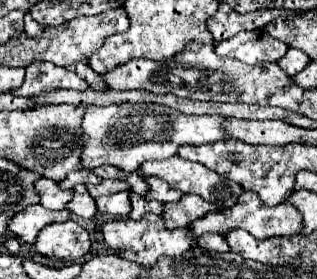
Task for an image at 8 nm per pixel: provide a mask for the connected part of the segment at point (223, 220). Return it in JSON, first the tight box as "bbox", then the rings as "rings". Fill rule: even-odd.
{"bbox":[189,190,301,240],"rings":[[[245,190],[243,196],[239,198],[237,206],[233,206],[233,208],[229,208],[229,210],[221,210],[221,212],[209,212],[209,214],[205,214],[203,218],[195,220],[195,222],[189,226],[193,238],[199,238],[199,236],[203,236],[203,234],[207,234],[207,232],[223,234],[223,236],[225,236],[227,232],[231,232],[231,230],[235,230],[235,228],[247,230],[251,236],[255,236],[255,238],[259,238],[259,240],[273,238],[273,236],[295,236],[295,234],[299,234],[299,230],[301,230],[301,214],[299,214],[299,210],[297,210],[293,204],[289,204],[287,200],[285,200],[283,204],[279,204],[279,206],[269,208],[269,206],[265,206],[265,204],[259,200],[259,196],[257,196],[255,192]]]}

